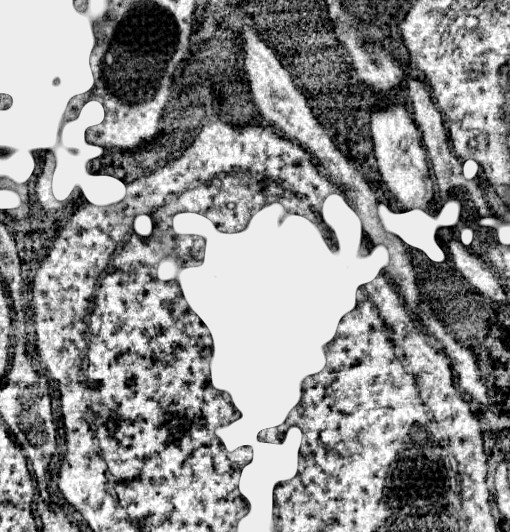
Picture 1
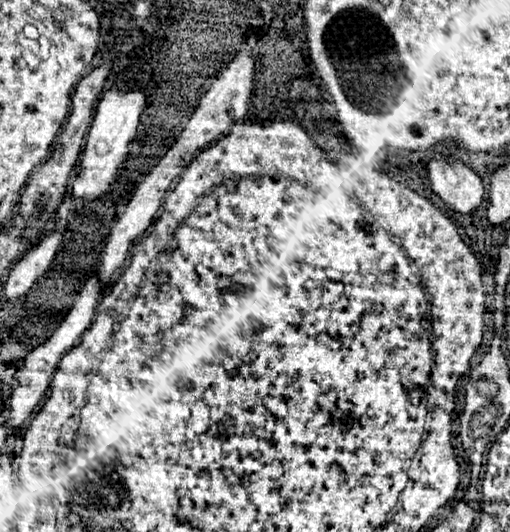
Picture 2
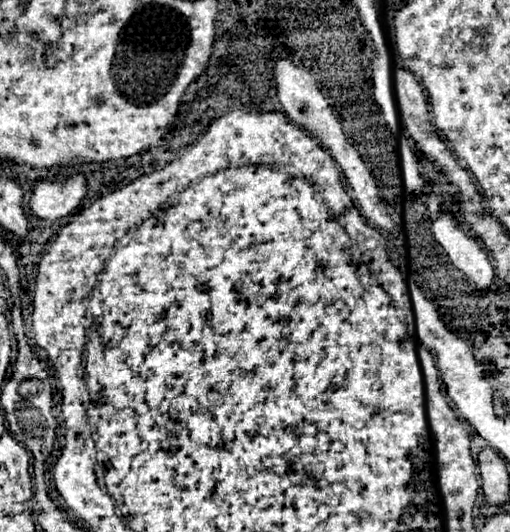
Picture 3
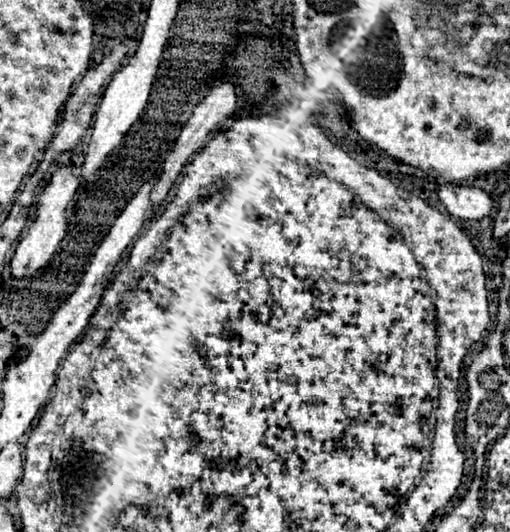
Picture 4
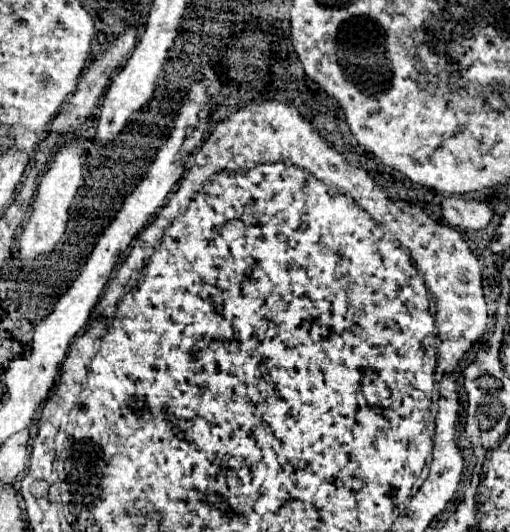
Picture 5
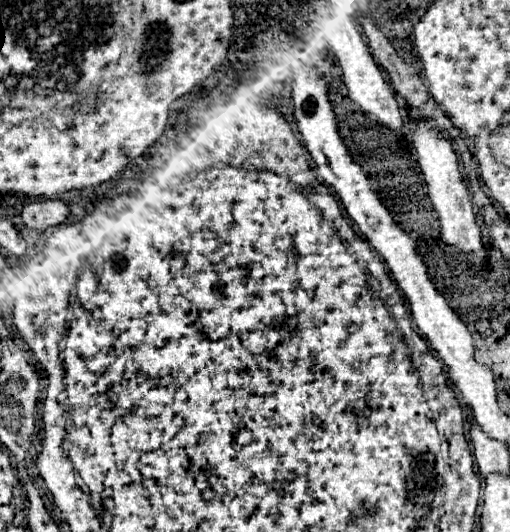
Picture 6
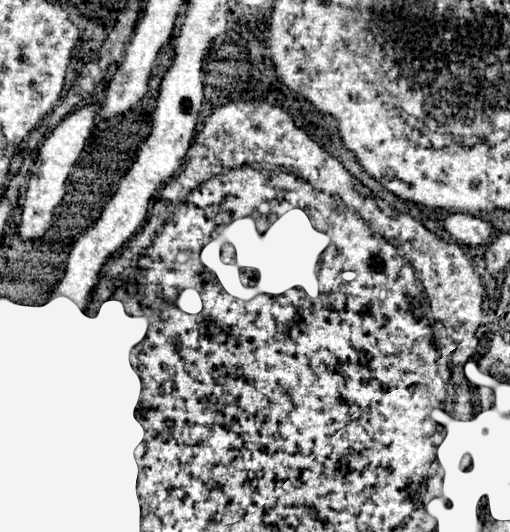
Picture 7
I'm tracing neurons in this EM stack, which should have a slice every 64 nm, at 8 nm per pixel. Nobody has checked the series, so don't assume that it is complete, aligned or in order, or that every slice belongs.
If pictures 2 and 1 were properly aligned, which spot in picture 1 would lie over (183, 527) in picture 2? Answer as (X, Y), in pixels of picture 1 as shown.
(330, 531)

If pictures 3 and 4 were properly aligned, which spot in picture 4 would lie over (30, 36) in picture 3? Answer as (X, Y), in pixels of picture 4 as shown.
(485, 31)

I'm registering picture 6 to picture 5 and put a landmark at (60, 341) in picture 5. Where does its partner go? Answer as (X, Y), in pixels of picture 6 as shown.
(443, 346)

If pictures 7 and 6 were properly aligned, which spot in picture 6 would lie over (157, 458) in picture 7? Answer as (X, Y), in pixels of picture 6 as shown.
(339, 458)

